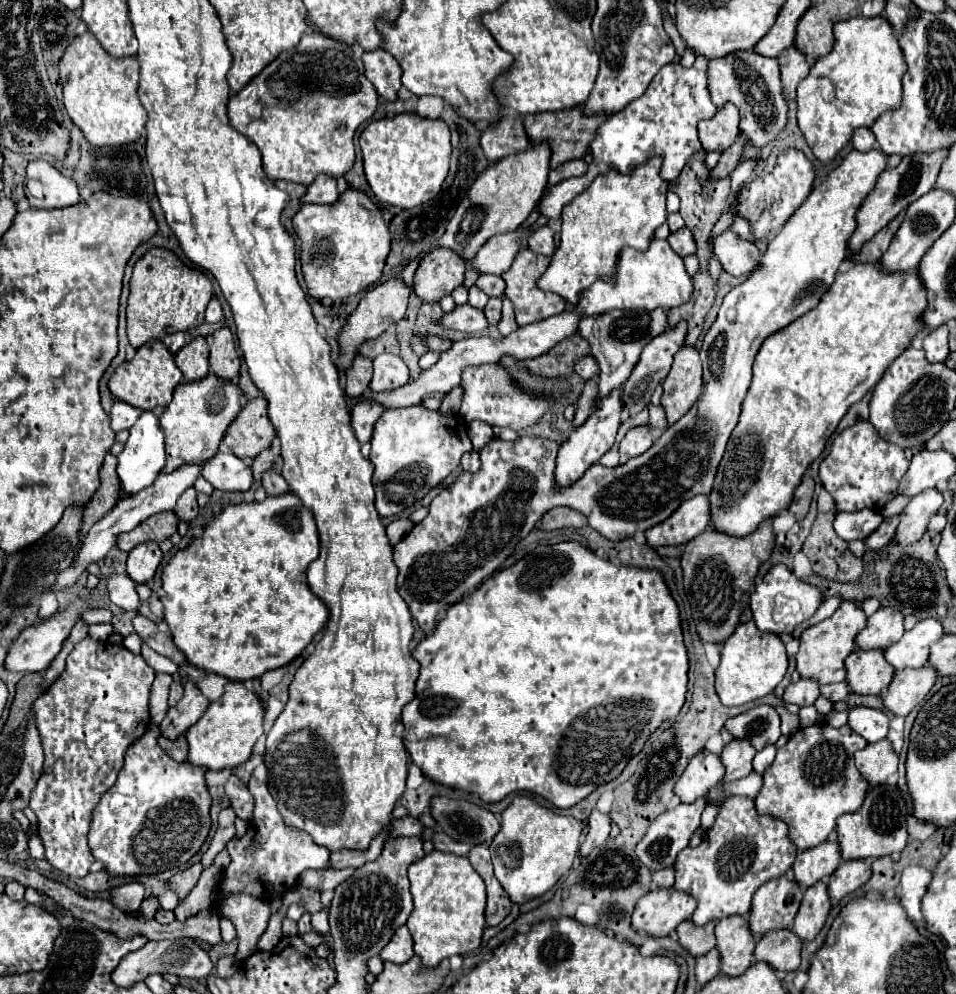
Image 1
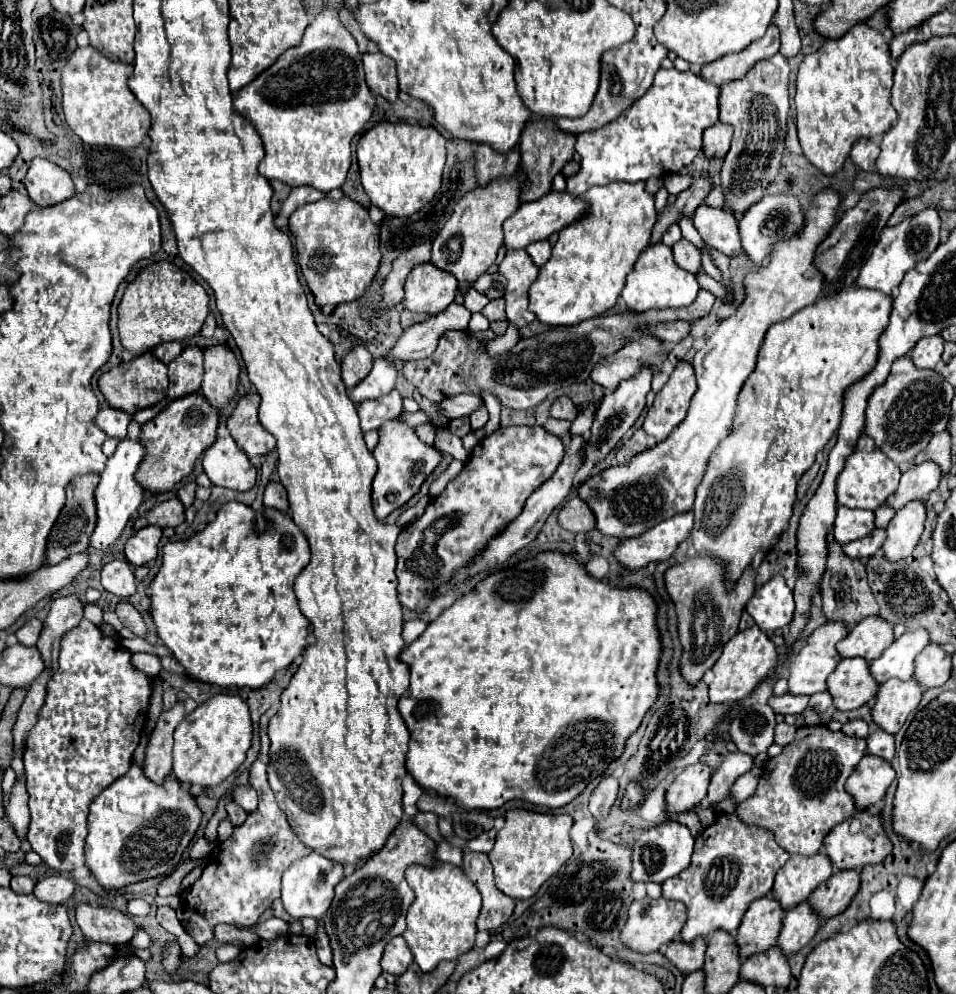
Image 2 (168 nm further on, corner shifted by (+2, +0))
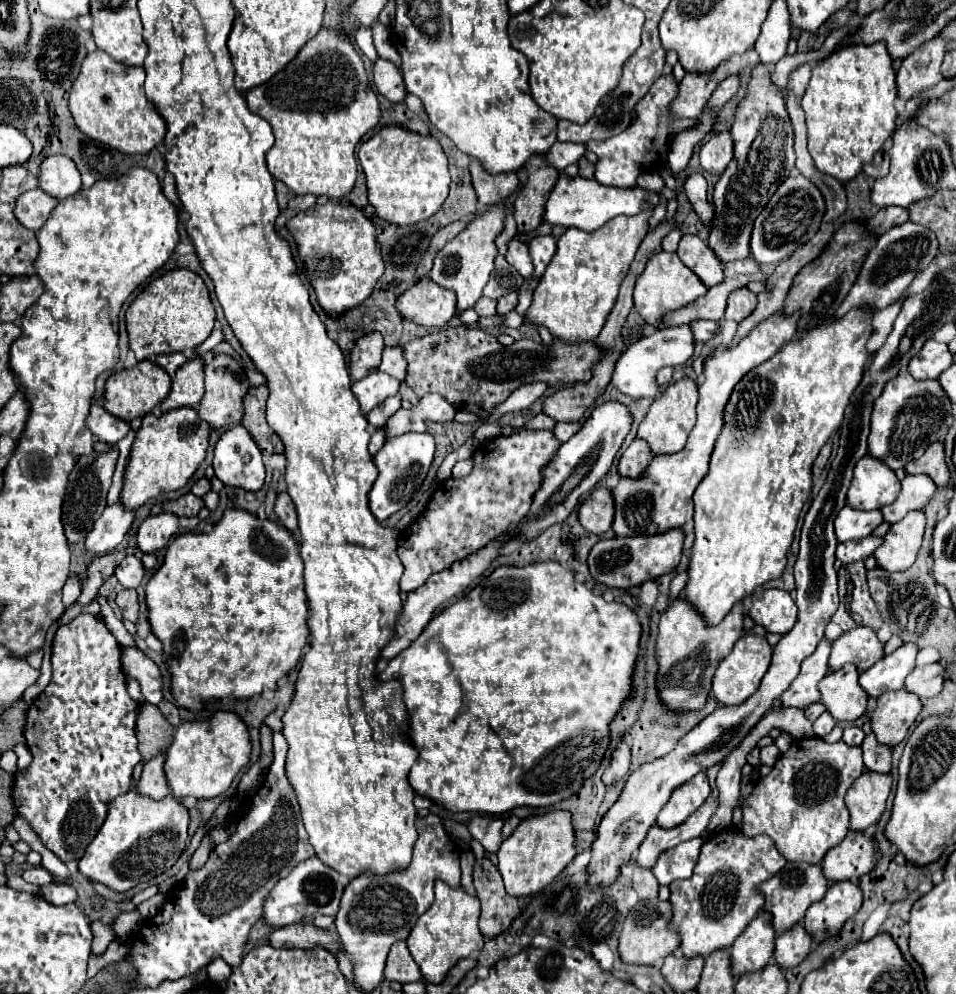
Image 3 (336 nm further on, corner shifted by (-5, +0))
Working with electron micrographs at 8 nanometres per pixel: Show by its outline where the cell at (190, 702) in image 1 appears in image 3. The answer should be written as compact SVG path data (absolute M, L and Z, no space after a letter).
M166 750L144 764L142 778L138 780L138 792L152 800L162 800L170 794L170 788L166 788L166 776L162 776L162 760L166 760Z

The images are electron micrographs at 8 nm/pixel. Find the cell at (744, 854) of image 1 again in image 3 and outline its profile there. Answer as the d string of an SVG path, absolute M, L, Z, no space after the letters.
M724 828L722 832L710 834L702 846L698 864L694 868L694 874L688 880L676 880L670 884L670 902L674 904L674 918L672 926L680 932L682 944L680 950L686 958L692 956L708 956L710 952L718 948L730 948L732 942L744 932L744 928L750 924L752 918L762 910L764 896L760 894L760 884L774 878L782 868L786 866L786 858L776 850L770 836L742 836L736 828Z

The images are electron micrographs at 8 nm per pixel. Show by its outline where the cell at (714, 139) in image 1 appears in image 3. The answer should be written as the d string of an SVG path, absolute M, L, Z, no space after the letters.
M718 132L700 150L700 164L712 174L722 174L732 160L732 136L728 132Z

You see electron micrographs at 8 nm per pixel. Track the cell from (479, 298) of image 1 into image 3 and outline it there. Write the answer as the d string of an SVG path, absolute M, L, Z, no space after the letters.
M482 296L478 300L478 304L474 304L474 310L478 312L478 316L494 316L496 314L496 302L486 298L486 296Z

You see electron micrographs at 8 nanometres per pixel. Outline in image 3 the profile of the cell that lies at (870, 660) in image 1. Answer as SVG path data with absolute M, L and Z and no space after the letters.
M846 664L844 668L830 672L820 684L818 690L822 692L822 702L826 704L826 710L834 716L834 720L856 720L866 712L868 698L866 692L862 692L862 686L858 684L860 672L854 668L854 664Z

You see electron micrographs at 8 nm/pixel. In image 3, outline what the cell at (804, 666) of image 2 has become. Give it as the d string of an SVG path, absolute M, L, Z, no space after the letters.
M822 638L812 656L802 662L800 674L794 678L790 688L780 696L782 706L806 708L812 702L818 702L818 682L828 674L828 658L832 650L832 640Z

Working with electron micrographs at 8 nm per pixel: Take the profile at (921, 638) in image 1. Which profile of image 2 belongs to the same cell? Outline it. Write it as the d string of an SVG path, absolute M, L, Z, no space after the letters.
M927 630L905 632L875 662L869 664L871 676L877 680L877 684L883 684L889 678L909 680L913 676L913 660L927 644L929 644Z

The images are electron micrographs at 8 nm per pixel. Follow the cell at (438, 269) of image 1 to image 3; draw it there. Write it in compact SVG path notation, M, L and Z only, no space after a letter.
M422 278L398 298L398 312L416 324L444 326L456 314L454 292L438 288L430 278Z

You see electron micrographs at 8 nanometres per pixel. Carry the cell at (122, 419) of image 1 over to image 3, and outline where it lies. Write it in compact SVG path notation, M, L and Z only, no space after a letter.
M94 404L90 408L86 424L92 430L92 434L98 440L106 442L106 444L118 444L130 432L130 422L126 422L126 420L114 416L114 414L110 414L108 410L104 410L98 404Z

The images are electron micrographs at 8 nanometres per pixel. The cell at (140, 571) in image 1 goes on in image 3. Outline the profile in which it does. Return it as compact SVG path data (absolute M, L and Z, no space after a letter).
M158 514L146 518L138 528L138 550L144 554L152 554L162 550L170 538L178 532L178 516L174 514Z

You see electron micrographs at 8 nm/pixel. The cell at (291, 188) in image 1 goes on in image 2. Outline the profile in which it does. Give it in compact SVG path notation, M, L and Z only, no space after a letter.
M273 180L273 182L271 182L271 188L273 188L271 210L277 214L277 212L279 212L279 208L281 208L281 204L283 204L283 200L285 200L285 198L289 196L289 192L291 192L291 186L287 186L287 184L279 182L279 180Z

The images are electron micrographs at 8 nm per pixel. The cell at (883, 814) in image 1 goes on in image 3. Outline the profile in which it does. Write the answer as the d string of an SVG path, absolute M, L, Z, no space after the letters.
M850 830L836 848L826 852L822 870L830 884L834 884L842 880L858 880L876 868L876 862L876 840L868 838L864 832Z

